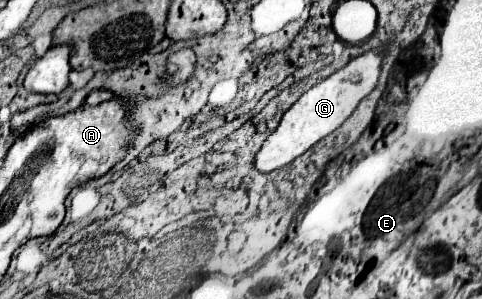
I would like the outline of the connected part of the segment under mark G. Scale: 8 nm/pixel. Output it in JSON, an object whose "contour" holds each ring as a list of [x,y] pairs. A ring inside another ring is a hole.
{"contour":[[[378,46],[374,50],[368,50],[354,60],[350,60],[344,68],[336,70],[332,76],[320,80],[316,86],[312,86],[308,92],[304,92],[298,102],[290,106],[290,110],[284,112],[278,128],[266,138],[262,148],[258,150],[254,158],[254,168],[258,172],[274,172],[290,162],[294,162],[298,156],[302,156],[306,150],[310,150],[316,142],[326,138],[330,132],[334,132],[338,126],[344,124],[344,120],[358,108],[362,98],[374,90],[380,78],[382,58],[384,58],[384,46]]]}

